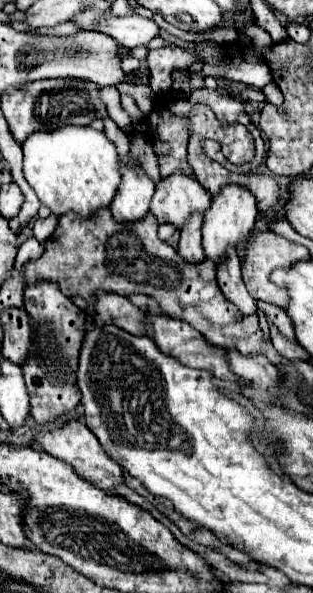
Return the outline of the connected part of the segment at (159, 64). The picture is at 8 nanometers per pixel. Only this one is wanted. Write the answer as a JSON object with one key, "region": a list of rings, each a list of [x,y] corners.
{"region":[[[165,43],[159,49],[149,51],[147,67],[151,73],[150,87],[156,94],[167,93],[171,89],[171,71],[189,69],[197,61],[193,51],[181,49],[175,43]]]}

